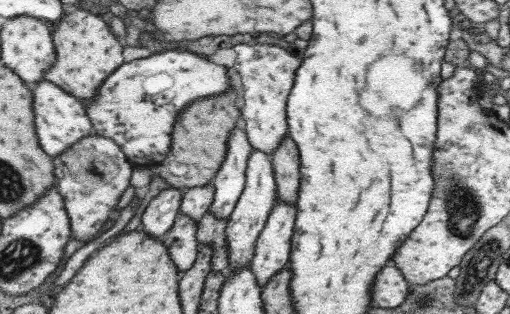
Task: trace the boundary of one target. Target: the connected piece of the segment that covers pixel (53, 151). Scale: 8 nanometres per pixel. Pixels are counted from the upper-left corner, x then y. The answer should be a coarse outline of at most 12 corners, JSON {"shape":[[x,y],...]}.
{"shape":[[31,86],[37,143],[50,157],[94,134],[83,103]]}

